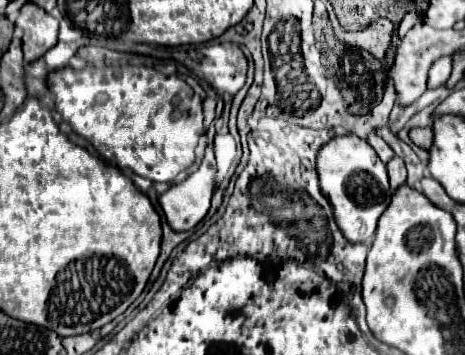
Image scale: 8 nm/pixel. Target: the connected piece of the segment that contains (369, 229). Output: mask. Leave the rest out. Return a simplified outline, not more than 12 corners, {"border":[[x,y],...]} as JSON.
{"border":[[366,139],[318,151],[318,187],[350,243],[370,241],[390,203]]}

